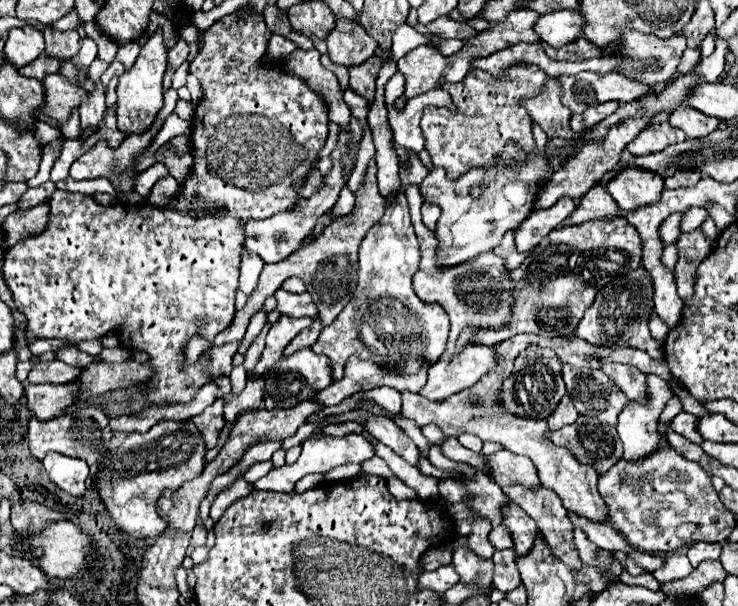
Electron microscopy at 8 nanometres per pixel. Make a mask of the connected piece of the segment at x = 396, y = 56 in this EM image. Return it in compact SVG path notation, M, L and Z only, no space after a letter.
M403 24L401 28L397 28L392 38L392 54L394 61L398 61L405 56L409 50L425 44L425 46L431 46L433 42L431 40L439 40L437 34L421 34L417 28L411 28L407 24Z

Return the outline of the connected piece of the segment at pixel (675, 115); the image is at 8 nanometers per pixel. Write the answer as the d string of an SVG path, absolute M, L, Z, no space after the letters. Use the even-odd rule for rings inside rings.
M683 106L683 108L677 108L675 112L671 112L669 122L675 124L677 128L681 128L687 134L687 138L707 136L719 124L719 120L715 116L707 116L707 114L695 110L695 108L689 108L689 106Z

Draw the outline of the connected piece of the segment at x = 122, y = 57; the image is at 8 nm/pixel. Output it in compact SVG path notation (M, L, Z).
M137 42L123 44L123 46L117 50L117 60L119 60L119 62L123 62L125 70L129 70L129 68L133 66L133 62L135 62L137 54L139 54L139 44L137 44Z

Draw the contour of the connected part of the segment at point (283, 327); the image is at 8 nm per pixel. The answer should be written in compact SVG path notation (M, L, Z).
M281 316L267 334L267 344L265 350L261 354L261 360L255 366L255 374L263 374L265 370L269 370L283 354L283 348L293 340L295 334L299 334L301 330L309 328L309 324L313 322L313 318L291 318L291 316Z

